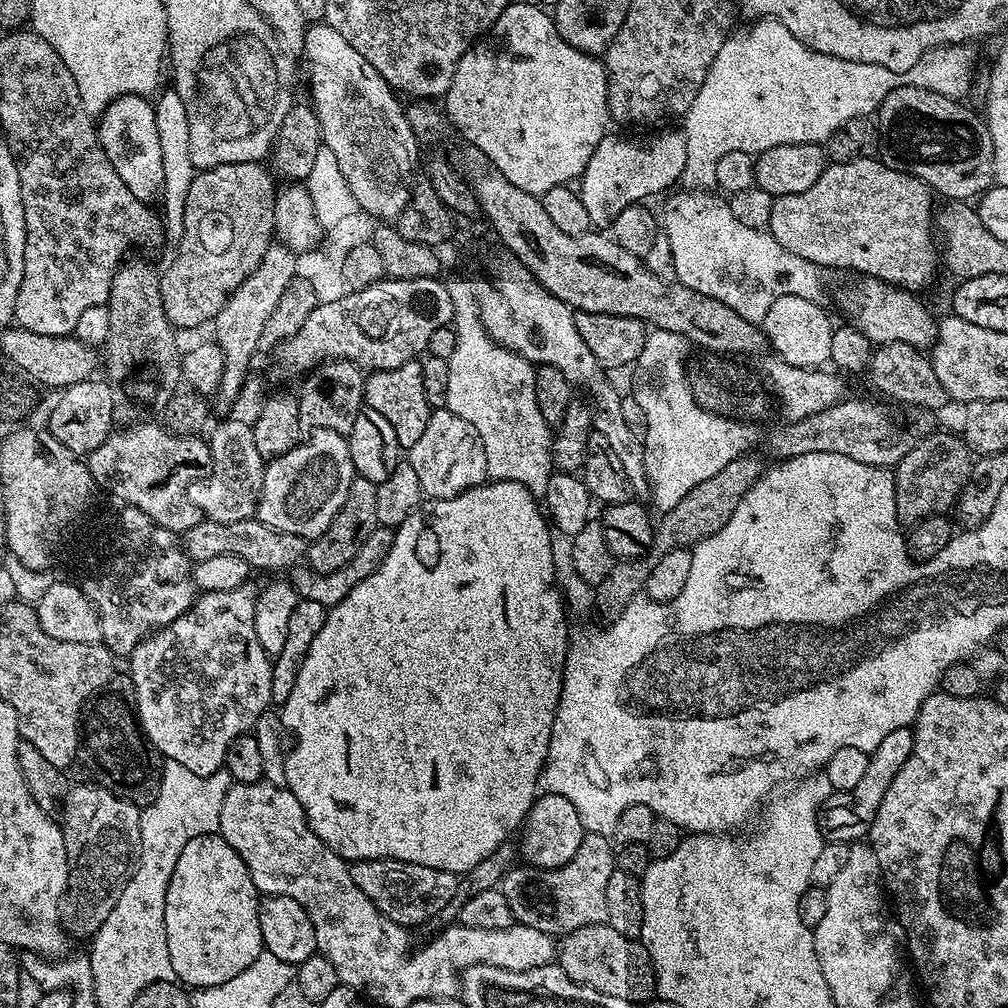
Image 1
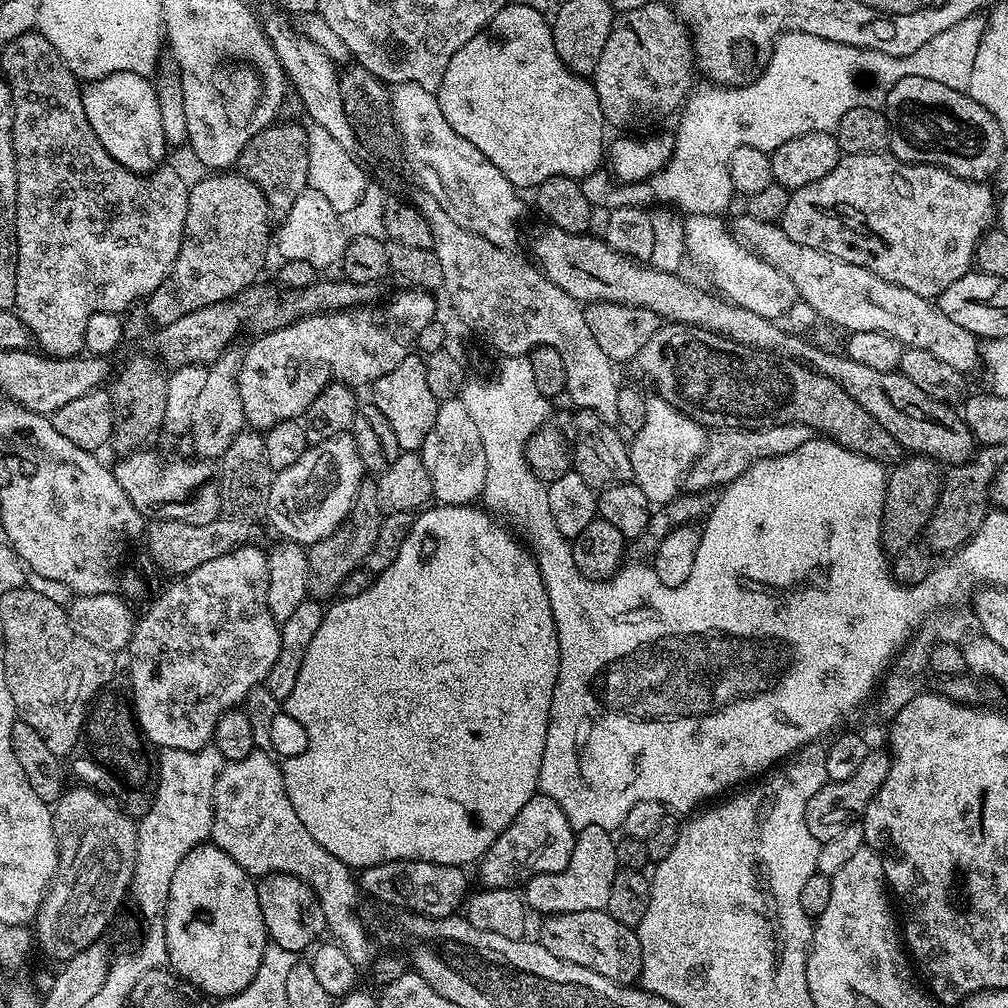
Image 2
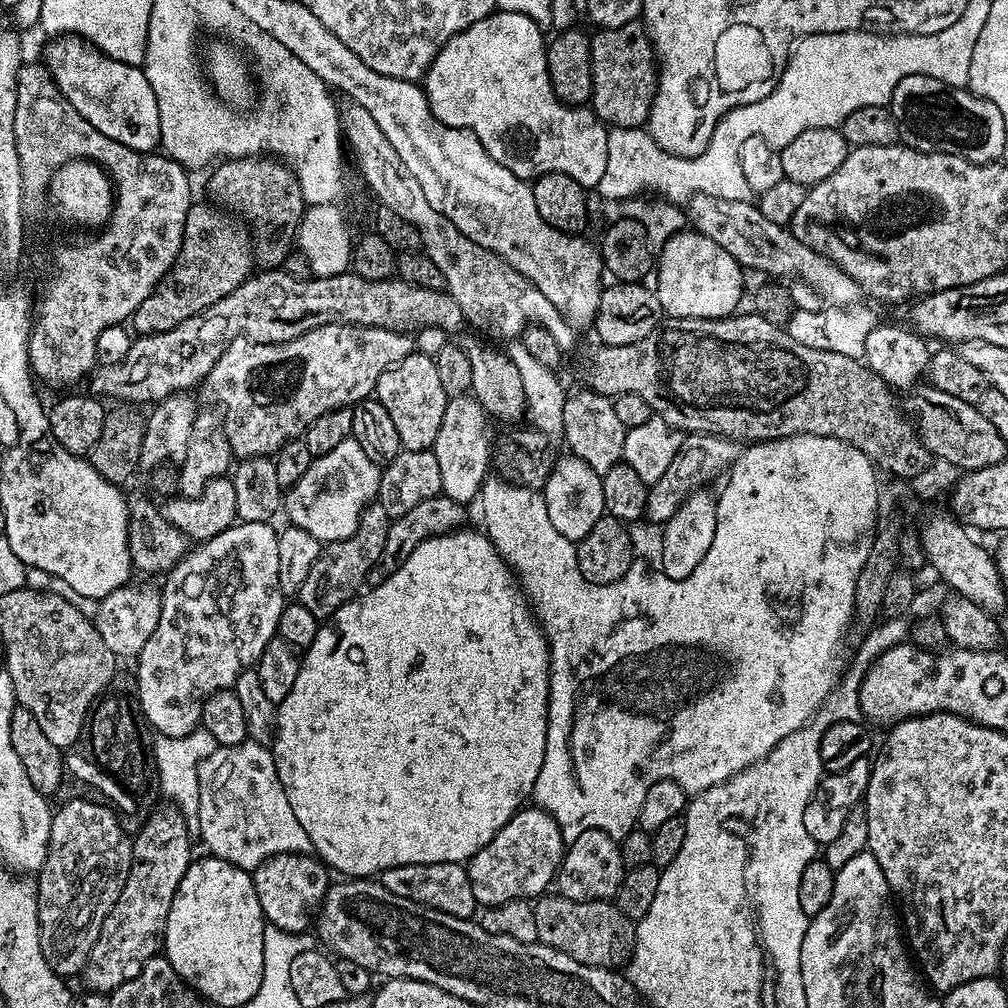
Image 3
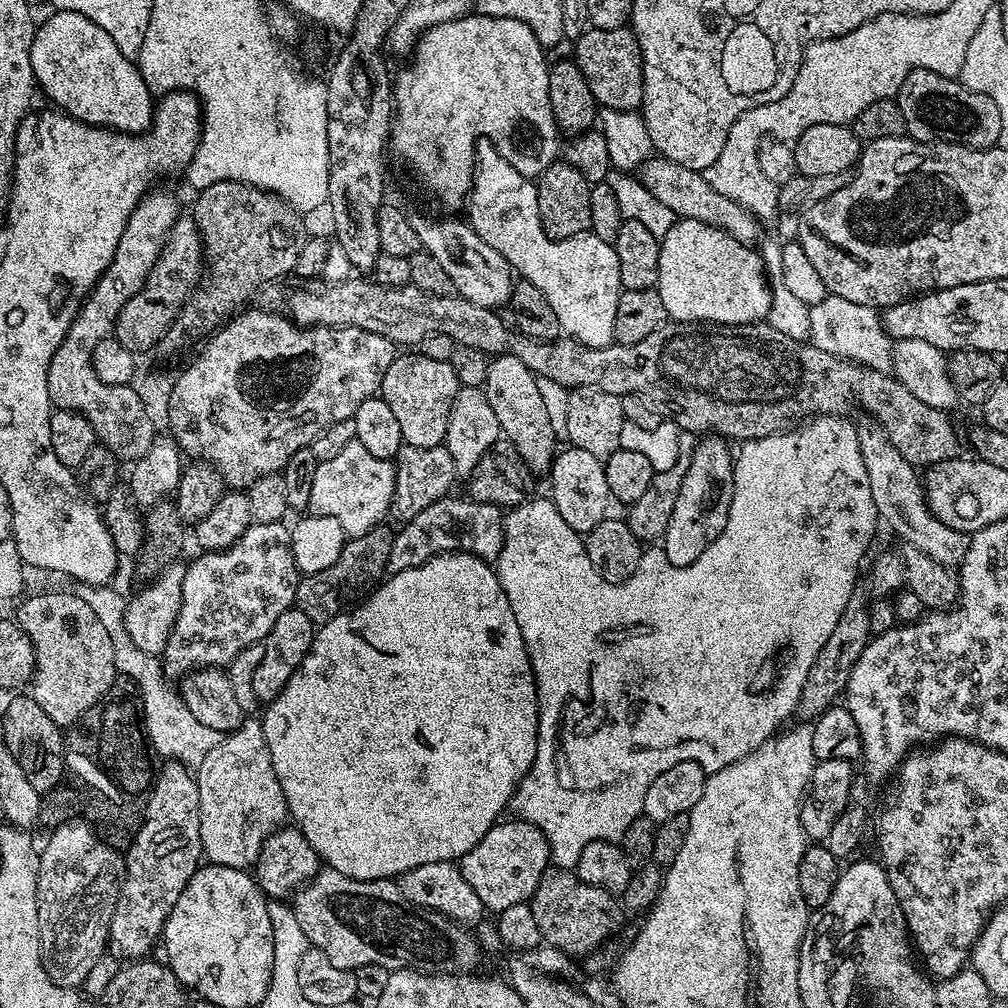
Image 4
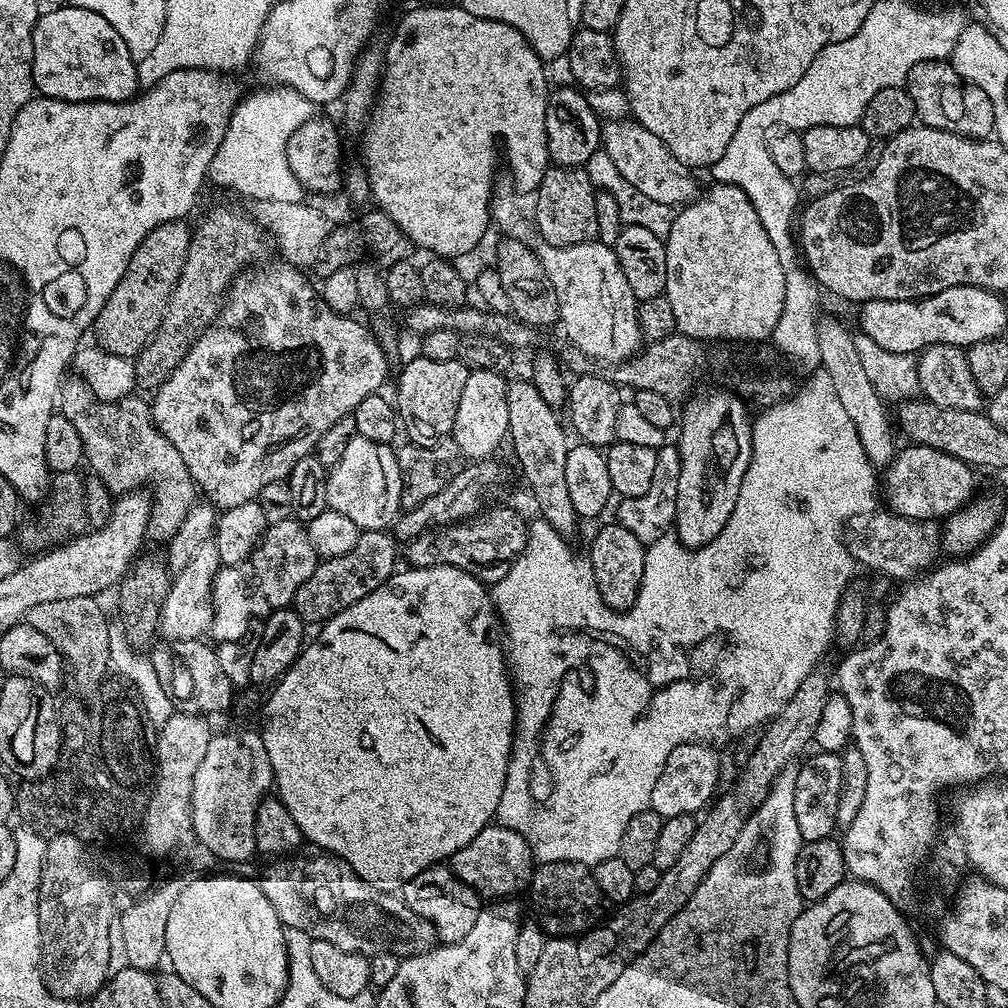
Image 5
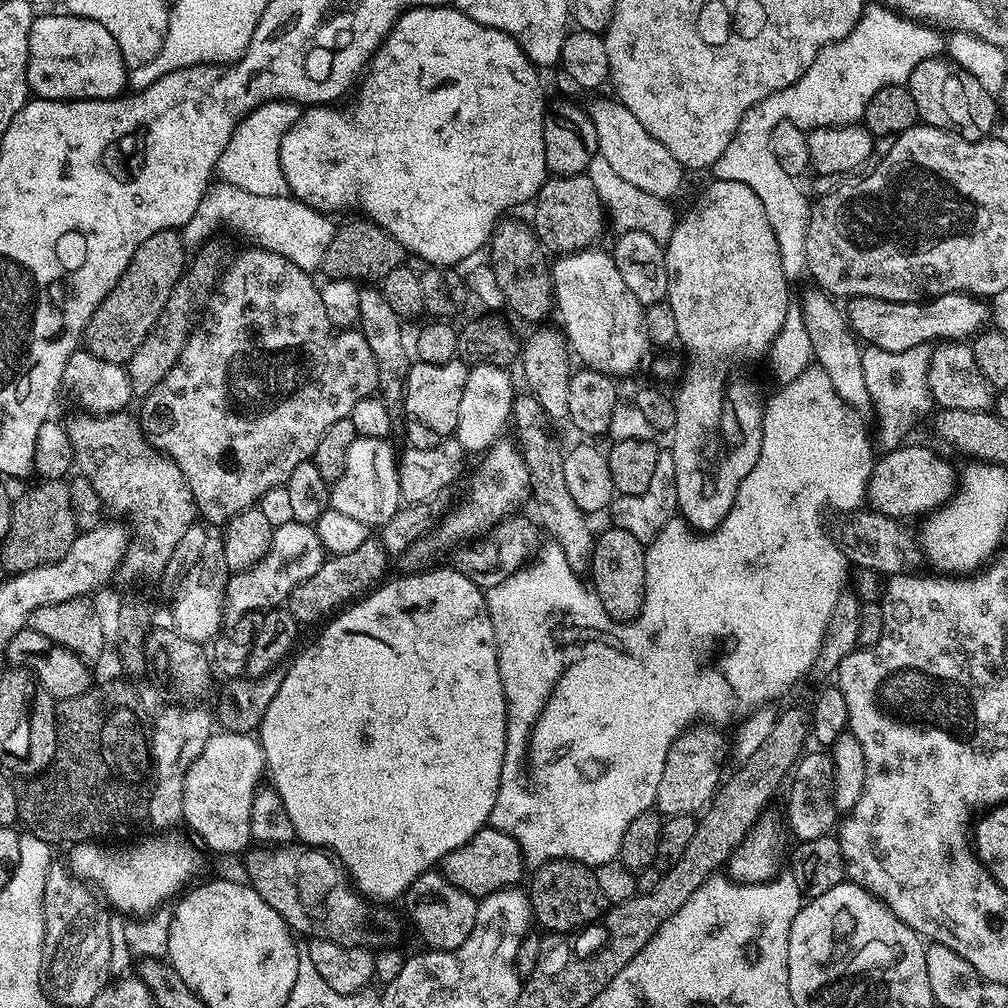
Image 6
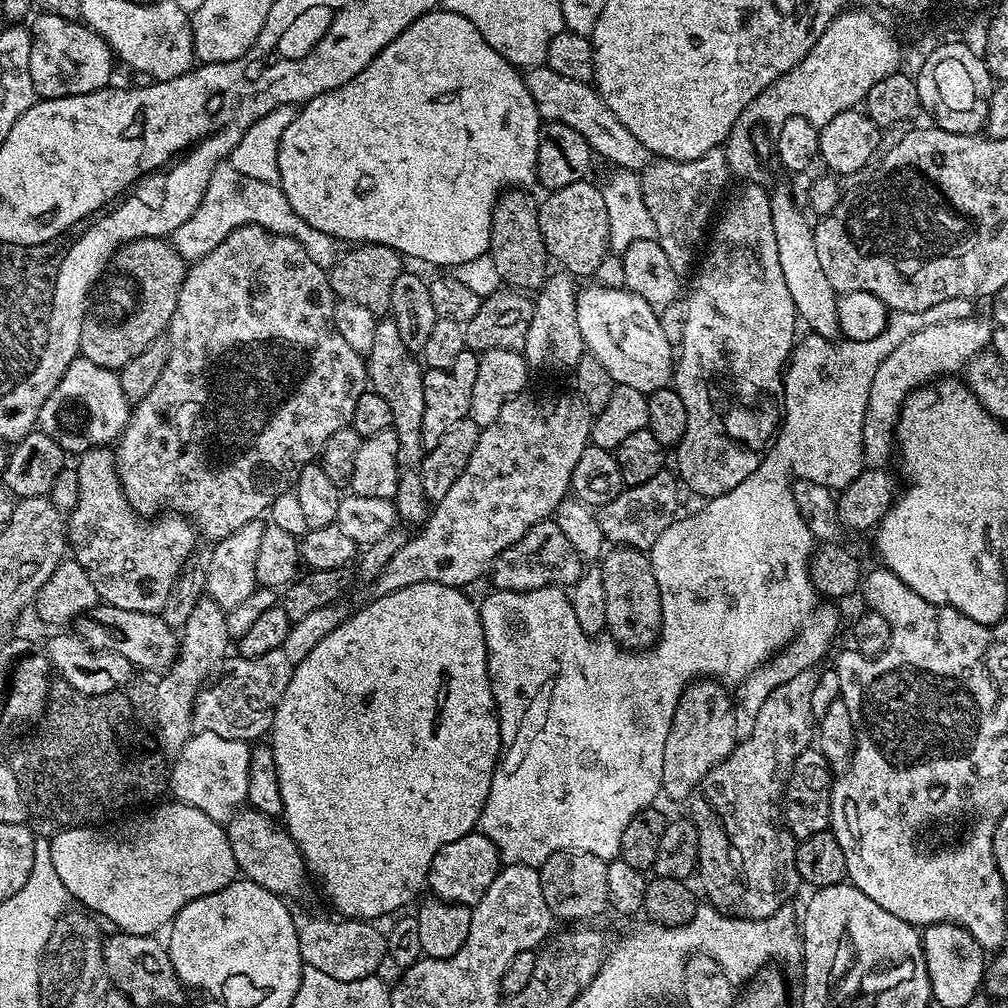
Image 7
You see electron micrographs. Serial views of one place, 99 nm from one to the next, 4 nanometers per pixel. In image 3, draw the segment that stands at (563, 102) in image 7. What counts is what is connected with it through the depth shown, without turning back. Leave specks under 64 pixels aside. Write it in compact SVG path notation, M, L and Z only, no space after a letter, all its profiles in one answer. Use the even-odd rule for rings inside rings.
M696 194L686 205L686 216L695 231L706 234L713 242L718 242L730 258L740 263L745 270L753 268L768 276L789 276L789 281L800 281L813 287L824 300L825 305L847 308L861 299L860 287L843 272L837 264L810 250L787 227L770 222L755 203L748 200L714 198L706 194Z

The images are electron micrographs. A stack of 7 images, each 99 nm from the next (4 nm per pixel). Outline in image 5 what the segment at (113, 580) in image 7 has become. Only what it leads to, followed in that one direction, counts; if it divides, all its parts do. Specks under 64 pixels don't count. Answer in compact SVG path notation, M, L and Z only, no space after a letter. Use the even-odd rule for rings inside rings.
M68 374L60 381L58 412L78 429L87 467L92 467L91 475L102 478L112 493L137 491L150 480L160 484L160 489L154 492L148 536L167 542L197 503L198 489L190 478L190 470L186 470L186 462L182 462L182 454L174 450L166 434L157 430L149 401L138 397L133 394L121 400L99 400L81 376Z

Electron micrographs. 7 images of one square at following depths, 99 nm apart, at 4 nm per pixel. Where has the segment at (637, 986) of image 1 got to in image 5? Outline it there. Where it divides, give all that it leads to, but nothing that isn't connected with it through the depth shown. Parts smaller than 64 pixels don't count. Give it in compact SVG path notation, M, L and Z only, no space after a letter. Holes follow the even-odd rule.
M567 860L540 864L532 873L531 892L535 923L552 938L582 936L597 927L605 915L606 901L602 890L598 882L594 882L592 868L582 862Z

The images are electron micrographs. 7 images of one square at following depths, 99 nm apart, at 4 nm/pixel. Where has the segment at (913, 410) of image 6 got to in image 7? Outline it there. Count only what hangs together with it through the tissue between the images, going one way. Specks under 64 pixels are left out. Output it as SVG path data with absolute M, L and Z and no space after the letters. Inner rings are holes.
M973 316L962 320L949 320L928 326L924 330L918 330L916 334L910 334L898 350L894 350L885 358L878 370L874 374L874 382L870 382L870 398L866 402L866 414L864 415L864 425L862 426L862 450L864 451L864 462L870 468L883 468L889 462L888 455L893 455L896 443L896 424L900 421L900 411L906 402L906 398L916 389L925 387L929 382L935 381L941 374L946 374L950 368L967 363L973 357L981 355L992 341L993 327L980 320L980 317Z

